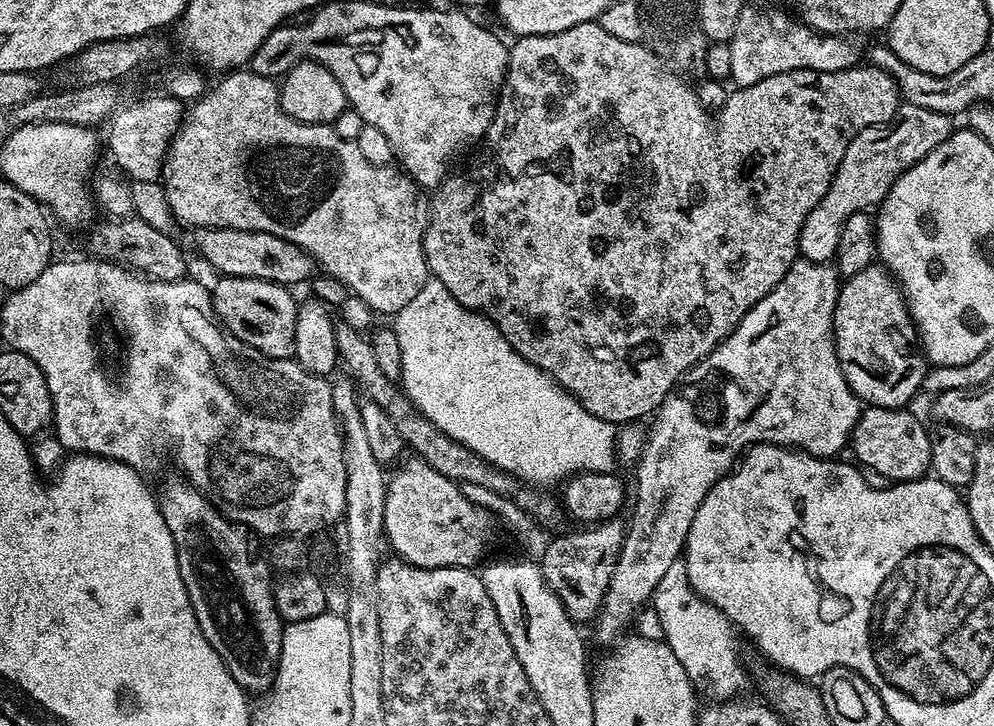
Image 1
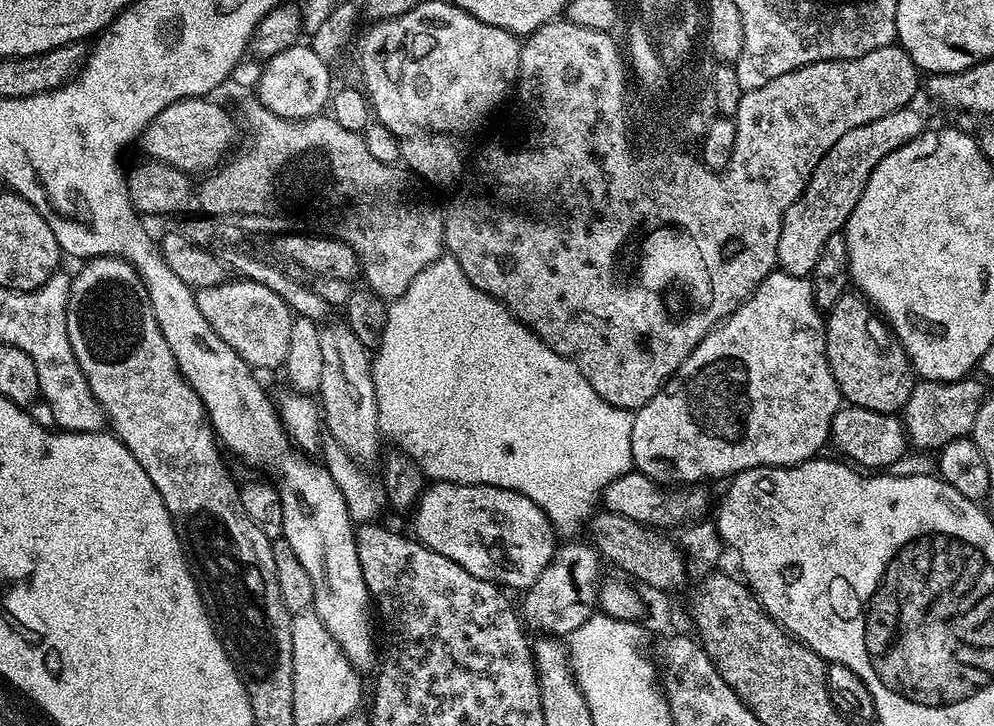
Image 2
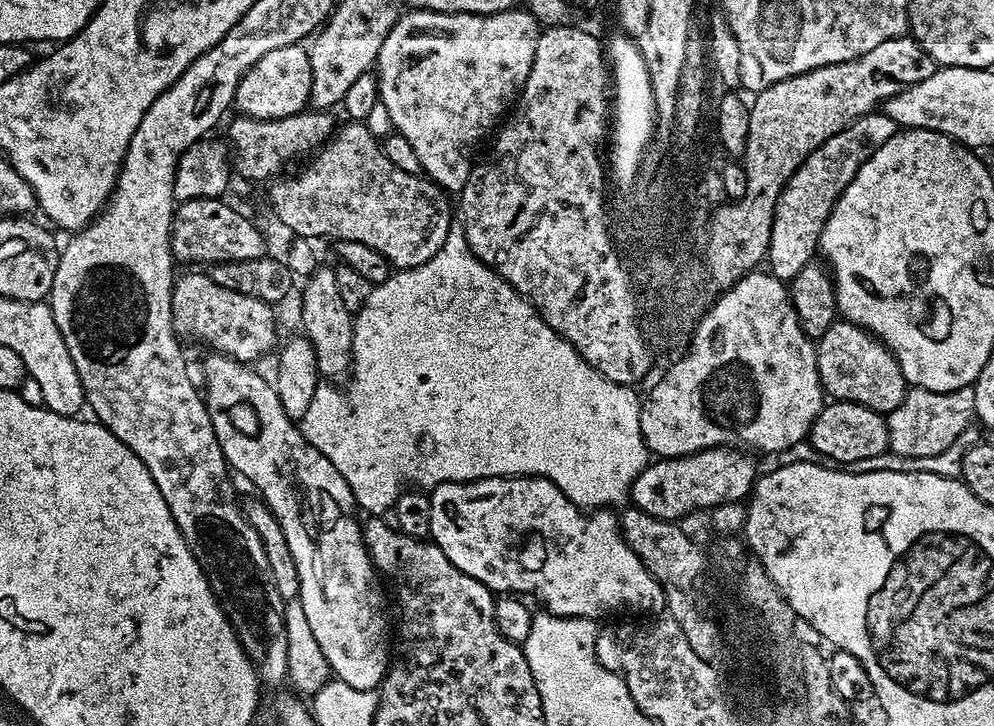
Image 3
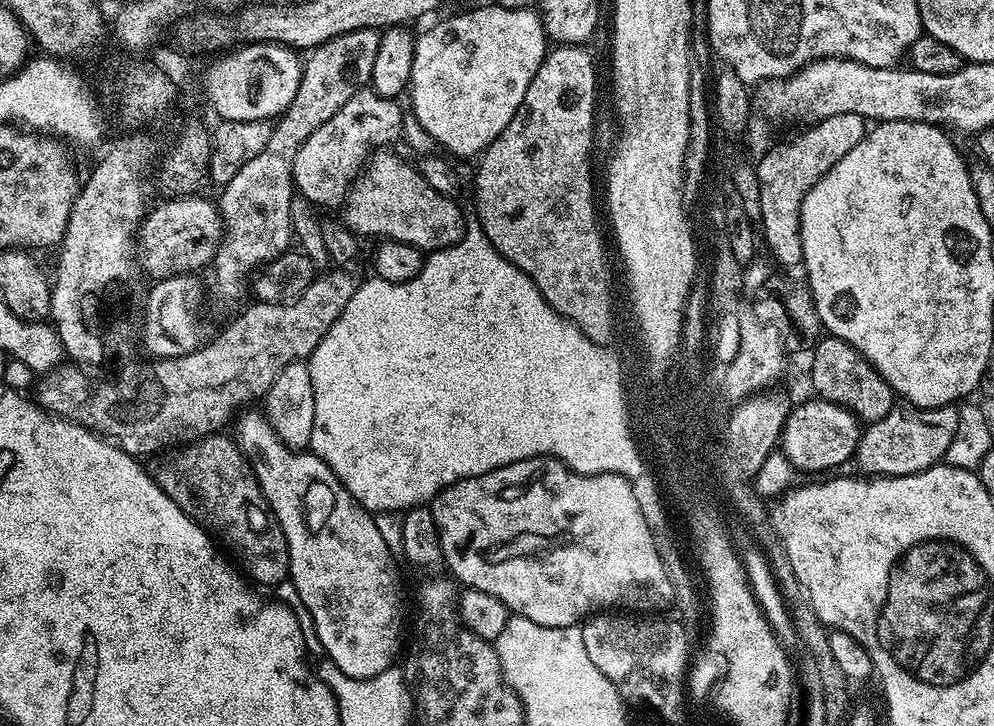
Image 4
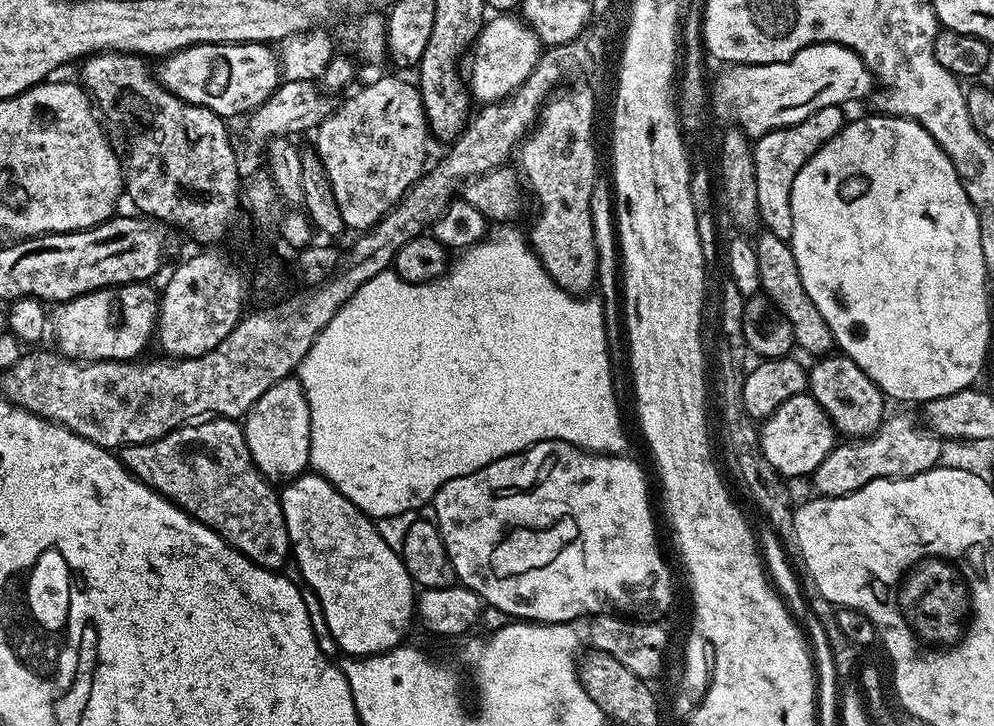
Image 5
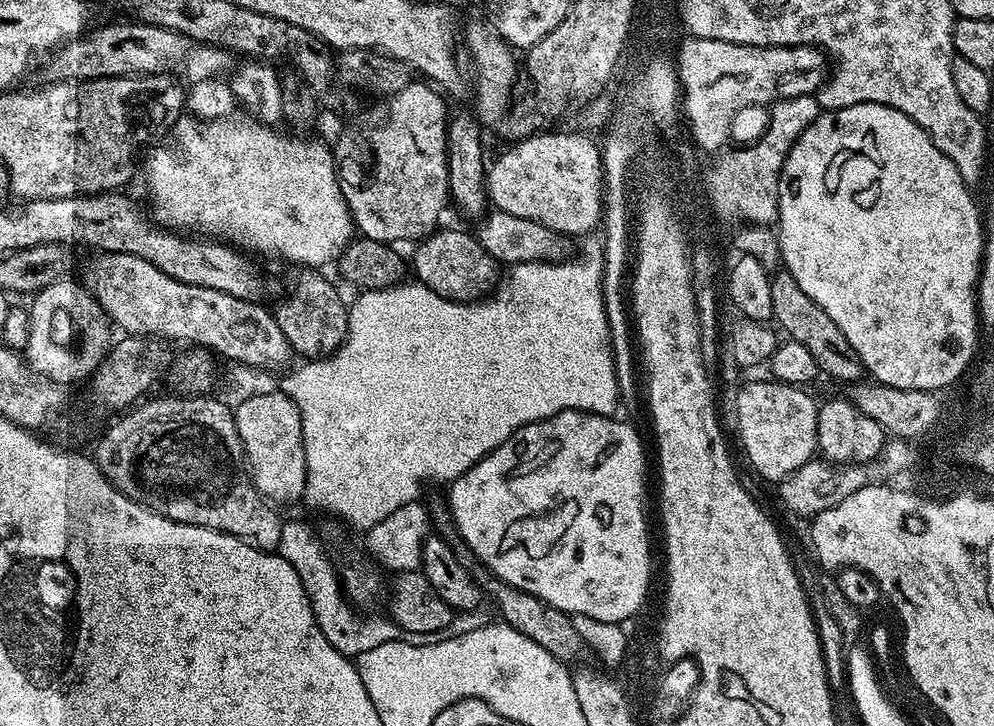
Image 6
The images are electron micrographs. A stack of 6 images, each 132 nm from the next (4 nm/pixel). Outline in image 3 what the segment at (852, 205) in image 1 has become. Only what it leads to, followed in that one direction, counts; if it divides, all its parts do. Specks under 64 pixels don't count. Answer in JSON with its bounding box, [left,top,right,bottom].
[766,111,898,282]

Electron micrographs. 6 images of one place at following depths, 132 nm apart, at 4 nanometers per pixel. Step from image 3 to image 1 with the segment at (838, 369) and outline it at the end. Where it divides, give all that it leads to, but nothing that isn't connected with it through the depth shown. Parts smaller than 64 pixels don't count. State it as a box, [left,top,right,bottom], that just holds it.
[832,267,926,409]

